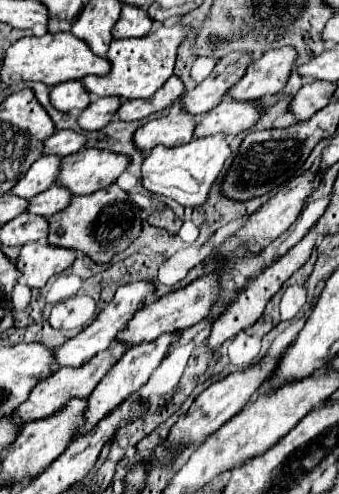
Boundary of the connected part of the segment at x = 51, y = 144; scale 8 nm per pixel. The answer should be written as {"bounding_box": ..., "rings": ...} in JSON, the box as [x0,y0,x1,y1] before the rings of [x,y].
{"bounding_box":[43,130,85,154],"rings":[[[57,130],[51,138],[45,140],[45,152],[43,154],[73,154],[77,150],[85,148],[85,136],[75,130]]]}

